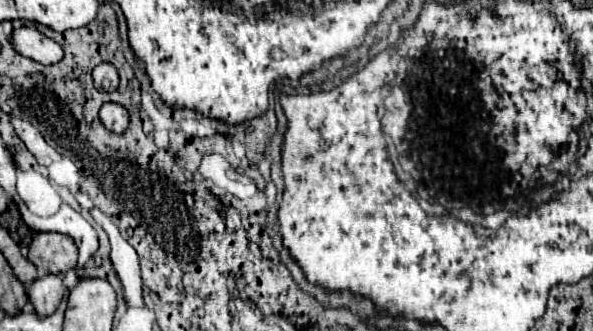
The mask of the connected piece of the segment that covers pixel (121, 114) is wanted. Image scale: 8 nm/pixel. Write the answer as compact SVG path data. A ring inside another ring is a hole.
M108 102L100 108L100 122L114 134L122 134L128 128L128 118L128 112L120 104Z

